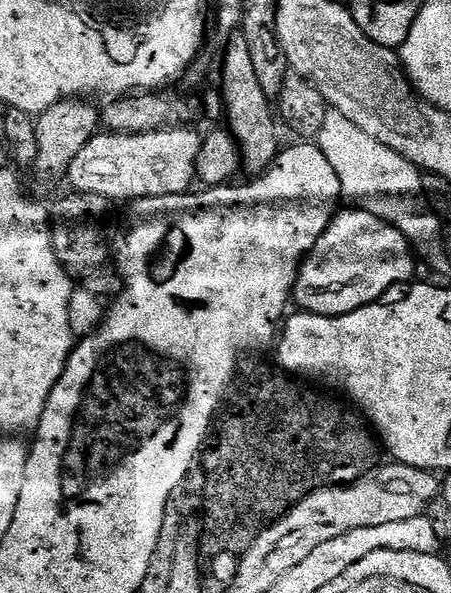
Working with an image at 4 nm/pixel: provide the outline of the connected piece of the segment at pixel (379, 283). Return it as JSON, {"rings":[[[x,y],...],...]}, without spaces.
{"rings":[[[344,210],[330,219],[328,228],[298,269],[293,301],[296,306],[298,302],[299,311],[323,314],[329,318],[350,314],[389,295],[386,293],[397,282],[406,284],[415,277],[416,255],[409,240],[392,223],[378,219],[368,211]]]}

